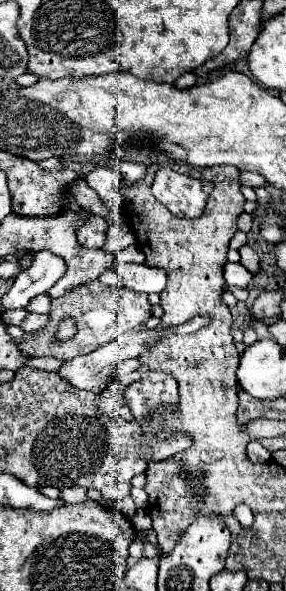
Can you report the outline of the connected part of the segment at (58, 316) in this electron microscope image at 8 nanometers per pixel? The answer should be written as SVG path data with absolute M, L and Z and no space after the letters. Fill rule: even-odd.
M91 280L89 284L81 284L73 290L69 290L69 294L63 294L63 296L51 300L47 326L43 326L41 332L35 334L35 338L25 334L25 338L19 342L19 348L25 356L53 356L59 360L71 360L75 356L81 356L81 354L95 350L97 346L107 344L109 340L117 338L121 332L138 327L152 316L151 309L152 306L147 300L147 294L133 292L131 288L125 288L125 286L113 288L113 286L103 284L101 280ZM67 316L77 322L79 330L77 330L75 338L71 338L67 342L53 342L53 334L57 330L57 324Z

